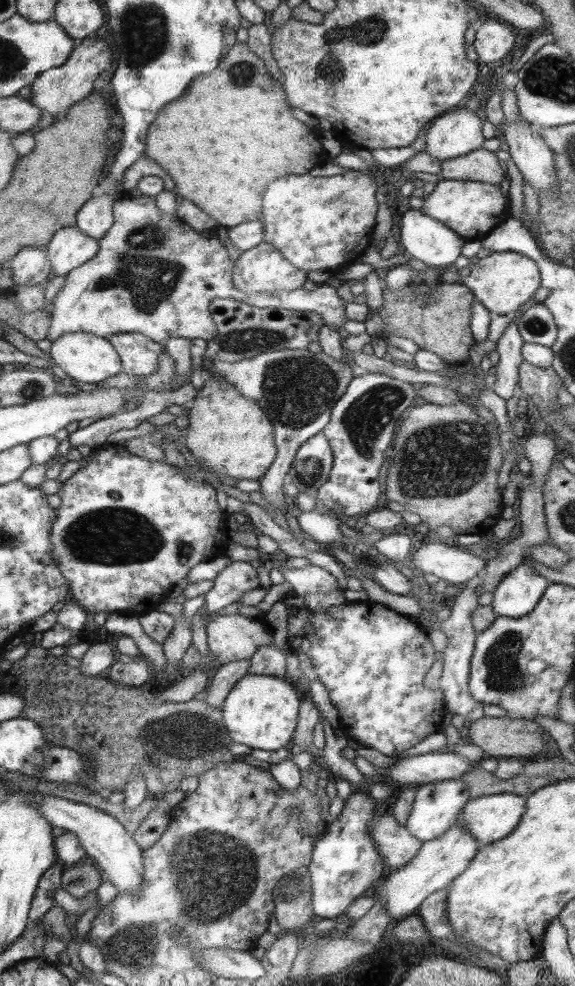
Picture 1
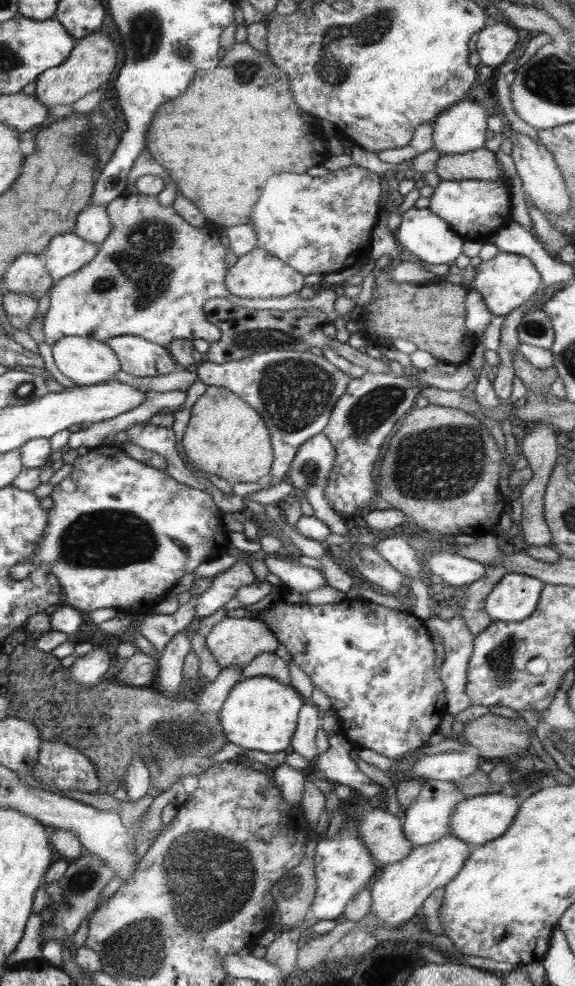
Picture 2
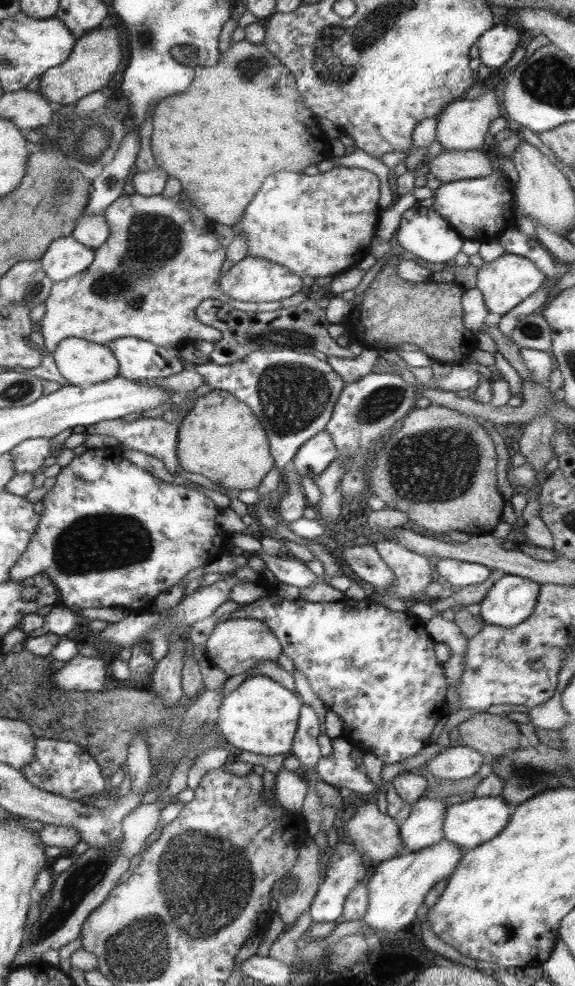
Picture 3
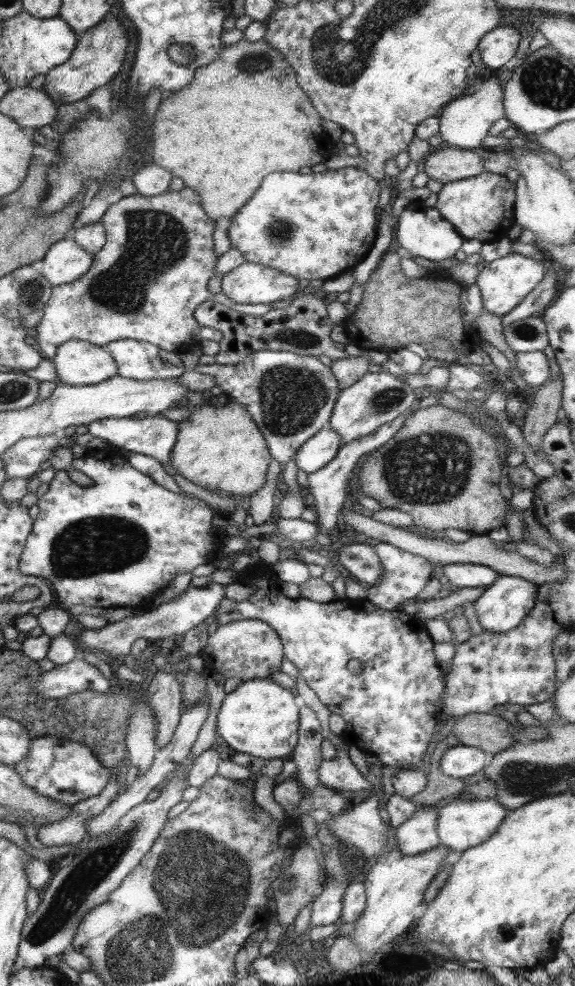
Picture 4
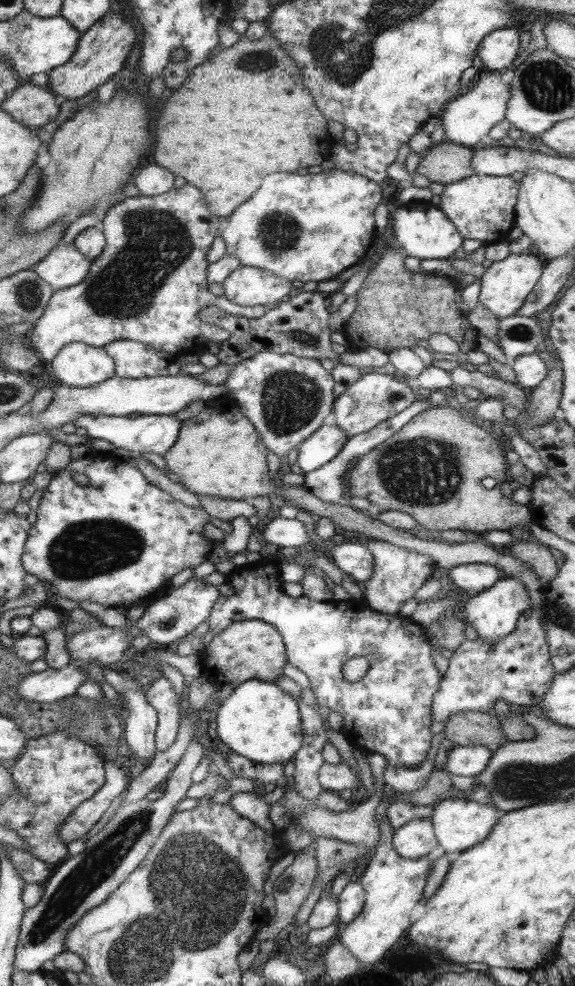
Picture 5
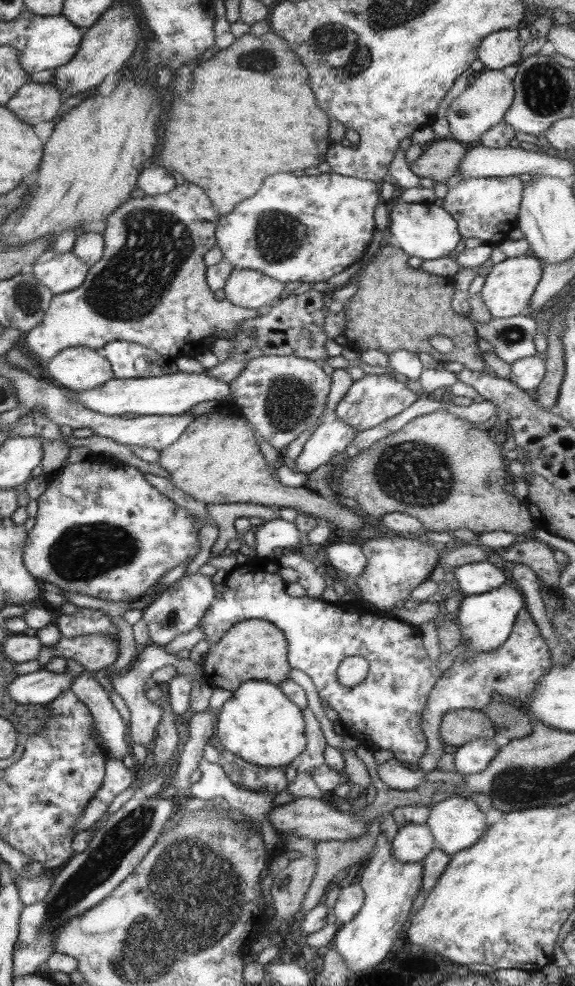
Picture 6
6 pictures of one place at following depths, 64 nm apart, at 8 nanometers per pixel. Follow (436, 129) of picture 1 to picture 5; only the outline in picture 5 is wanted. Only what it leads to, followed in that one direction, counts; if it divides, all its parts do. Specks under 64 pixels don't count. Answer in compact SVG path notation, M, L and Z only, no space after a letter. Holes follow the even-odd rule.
M481 71L471 83L471 89L469 91L455 97L442 108L439 119L441 120L443 131L445 131L443 134L444 141L472 149L479 147L487 138L489 130L493 128L495 124L504 120L507 100L509 100L509 85L501 82L501 72Z

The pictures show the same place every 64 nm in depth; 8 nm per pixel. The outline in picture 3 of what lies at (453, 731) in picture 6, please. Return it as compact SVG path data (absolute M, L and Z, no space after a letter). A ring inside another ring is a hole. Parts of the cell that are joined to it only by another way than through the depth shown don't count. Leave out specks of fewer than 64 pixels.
M474 713L457 725L459 743L479 754L501 757L525 745L517 723L503 715Z

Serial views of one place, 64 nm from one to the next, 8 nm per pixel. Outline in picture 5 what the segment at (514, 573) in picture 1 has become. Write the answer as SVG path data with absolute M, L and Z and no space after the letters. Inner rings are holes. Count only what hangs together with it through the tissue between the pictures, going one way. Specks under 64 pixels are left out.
M502 575L493 586L465 600L457 608L457 614L462 620L466 618L471 622L473 628L477 631L477 640L497 642L497 640L507 636L509 632L513 632L518 617L525 610L529 611L530 607L531 600L529 600L529 594L527 594L525 586L516 578Z

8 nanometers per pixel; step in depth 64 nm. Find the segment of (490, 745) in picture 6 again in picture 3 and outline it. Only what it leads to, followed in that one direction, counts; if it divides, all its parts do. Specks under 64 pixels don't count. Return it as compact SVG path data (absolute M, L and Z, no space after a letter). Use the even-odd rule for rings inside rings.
M456 743L427 760L424 767L431 776L458 781L476 774L481 762L482 754Z

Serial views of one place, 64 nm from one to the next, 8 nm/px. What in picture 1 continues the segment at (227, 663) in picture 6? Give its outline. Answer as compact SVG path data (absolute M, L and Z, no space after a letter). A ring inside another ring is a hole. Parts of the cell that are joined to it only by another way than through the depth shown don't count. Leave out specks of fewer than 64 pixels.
M237 614L209 617L206 643L217 666L249 660L253 652L272 642L271 633L261 618L247 619Z

